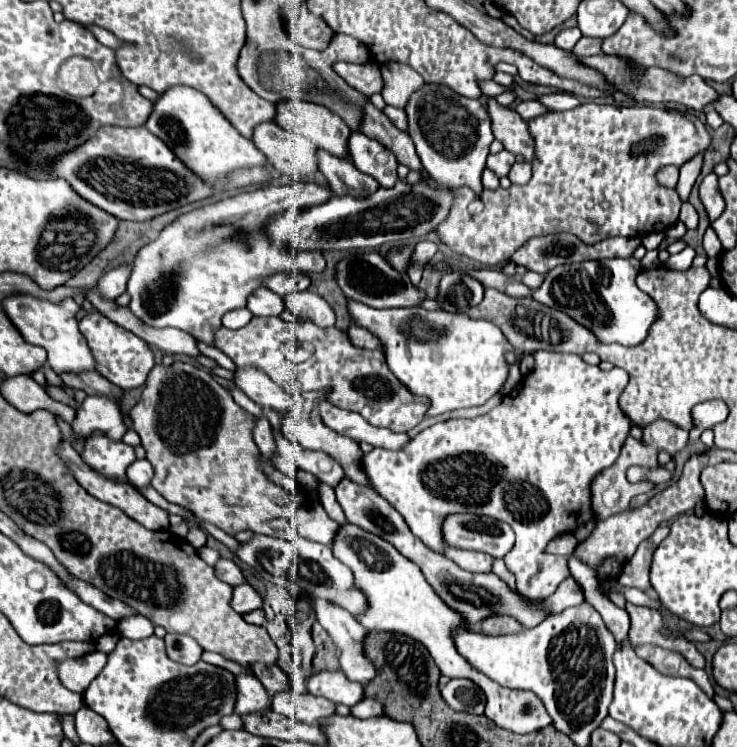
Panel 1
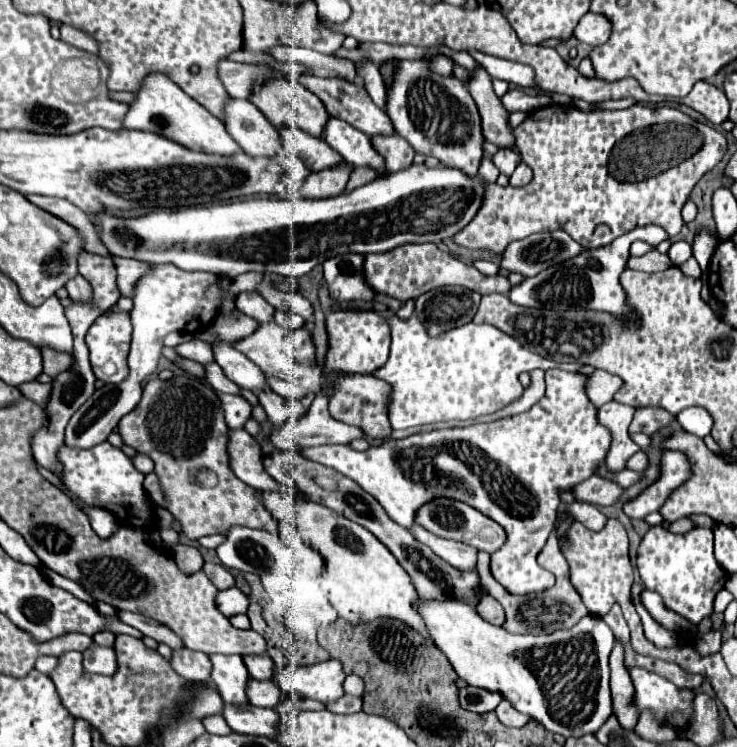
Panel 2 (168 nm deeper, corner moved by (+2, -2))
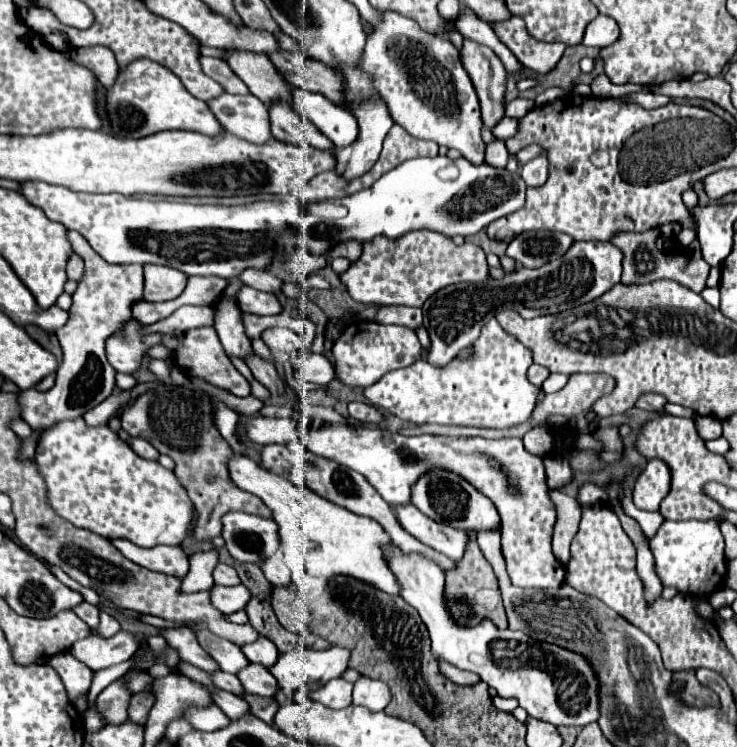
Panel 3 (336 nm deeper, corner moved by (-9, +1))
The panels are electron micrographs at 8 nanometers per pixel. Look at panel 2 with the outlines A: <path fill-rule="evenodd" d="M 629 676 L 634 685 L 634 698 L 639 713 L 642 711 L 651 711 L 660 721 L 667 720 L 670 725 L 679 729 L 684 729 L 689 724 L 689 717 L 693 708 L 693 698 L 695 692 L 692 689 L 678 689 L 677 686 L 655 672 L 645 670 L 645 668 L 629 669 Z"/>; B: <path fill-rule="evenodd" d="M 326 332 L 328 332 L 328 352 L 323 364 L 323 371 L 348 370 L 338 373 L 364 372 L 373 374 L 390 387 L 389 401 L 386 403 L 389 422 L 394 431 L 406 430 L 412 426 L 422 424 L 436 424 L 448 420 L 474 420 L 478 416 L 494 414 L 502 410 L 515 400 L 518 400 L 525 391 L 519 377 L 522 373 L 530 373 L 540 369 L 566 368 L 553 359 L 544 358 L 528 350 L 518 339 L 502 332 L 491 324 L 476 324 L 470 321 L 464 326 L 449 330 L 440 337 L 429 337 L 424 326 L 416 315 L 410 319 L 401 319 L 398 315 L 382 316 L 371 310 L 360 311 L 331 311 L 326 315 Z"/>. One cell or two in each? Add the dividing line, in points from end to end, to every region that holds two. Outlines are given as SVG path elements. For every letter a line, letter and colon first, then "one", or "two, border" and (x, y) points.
A: one
B: two, border (387, 318), (386, 321), (389, 325), (391, 337), (387, 360), (372, 373)

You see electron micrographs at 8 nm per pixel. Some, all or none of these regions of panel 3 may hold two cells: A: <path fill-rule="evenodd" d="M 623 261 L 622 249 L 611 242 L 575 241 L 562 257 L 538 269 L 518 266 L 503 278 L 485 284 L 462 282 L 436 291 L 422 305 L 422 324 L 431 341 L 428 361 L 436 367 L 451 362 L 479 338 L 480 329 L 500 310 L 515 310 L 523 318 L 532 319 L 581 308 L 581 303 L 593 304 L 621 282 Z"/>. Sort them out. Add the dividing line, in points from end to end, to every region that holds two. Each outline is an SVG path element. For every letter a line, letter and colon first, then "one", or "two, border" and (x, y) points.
A: one

